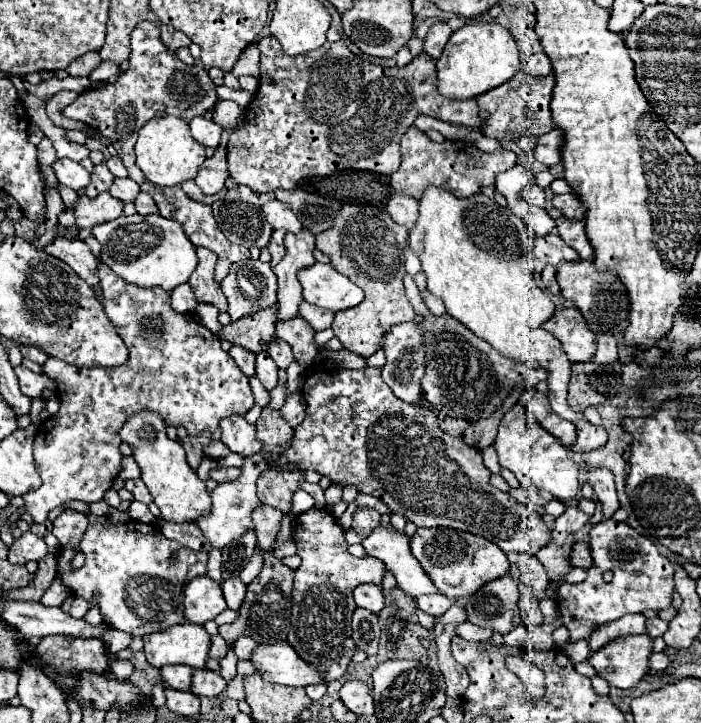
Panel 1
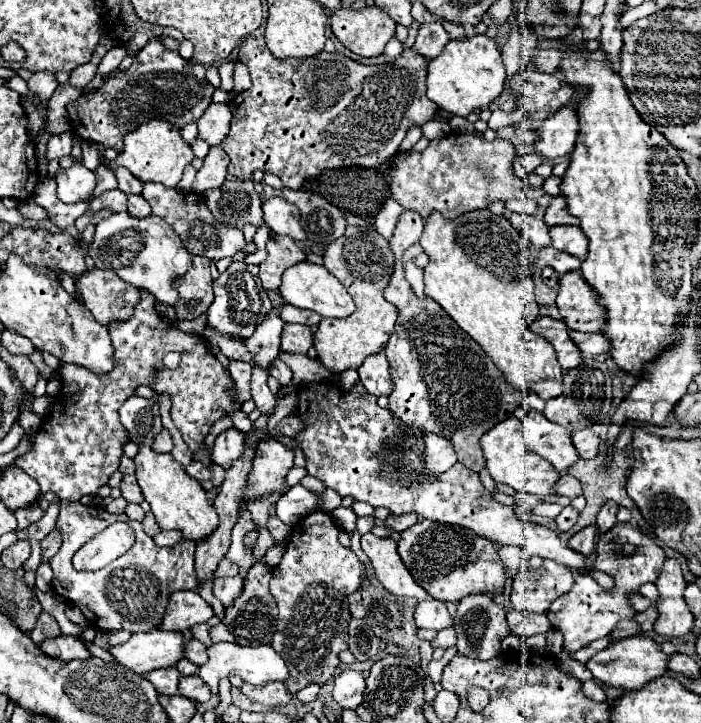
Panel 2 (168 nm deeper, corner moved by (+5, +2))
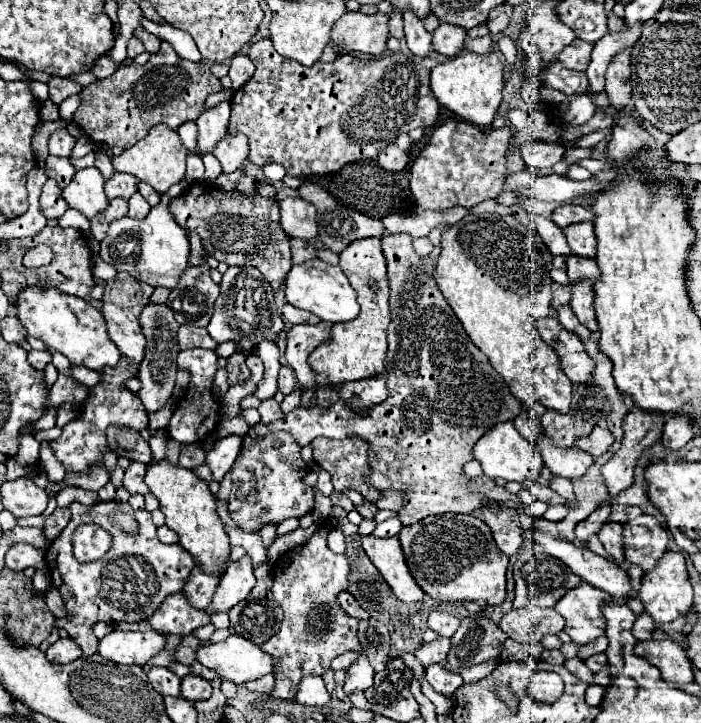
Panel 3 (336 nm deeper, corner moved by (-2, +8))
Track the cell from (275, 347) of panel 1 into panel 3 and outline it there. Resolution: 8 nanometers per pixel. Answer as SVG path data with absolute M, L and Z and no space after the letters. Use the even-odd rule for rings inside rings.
M282 368L278 374L278 390L288 396L294 390L294 372L290 368Z

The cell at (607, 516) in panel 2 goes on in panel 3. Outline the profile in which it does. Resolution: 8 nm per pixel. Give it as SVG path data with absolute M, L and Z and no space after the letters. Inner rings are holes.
M604 524L598 532L606 552L614 558L616 564L624 566L624 538L622 538L622 526L620 524Z

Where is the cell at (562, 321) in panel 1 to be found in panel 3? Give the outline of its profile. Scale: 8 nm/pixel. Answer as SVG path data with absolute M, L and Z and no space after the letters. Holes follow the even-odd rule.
M542 318L536 326L544 342L558 354L564 374L574 384L592 384L594 360L584 352L580 338L566 330L556 318Z

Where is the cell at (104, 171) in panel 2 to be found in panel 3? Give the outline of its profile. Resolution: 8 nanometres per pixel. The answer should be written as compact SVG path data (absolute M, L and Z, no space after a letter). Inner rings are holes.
M114 174L106 182L106 196L108 200L114 198L130 198L138 190L138 180L132 178L132 174Z

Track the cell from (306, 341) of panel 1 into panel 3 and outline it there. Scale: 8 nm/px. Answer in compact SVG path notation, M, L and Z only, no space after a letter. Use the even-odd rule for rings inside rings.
M320 322L316 326L298 324L286 332L286 338L288 338L286 360L288 360L290 368L296 372L298 380L304 388L316 386L316 382L312 382L312 370L308 370L306 360L322 342L328 342L332 338L330 328L332 328L332 324Z

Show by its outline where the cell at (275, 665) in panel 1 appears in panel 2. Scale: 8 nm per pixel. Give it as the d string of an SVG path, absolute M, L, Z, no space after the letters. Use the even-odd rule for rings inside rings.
M219 642L219 644L211 644L207 652L209 652L209 662L199 668L199 676L209 684L213 694L219 694L219 680L225 678L225 676L237 674L245 682L251 682L251 684L265 684L265 682L271 682L271 680L287 680L287 676L289 676L287 664L269 644L239 646L239 644Z

